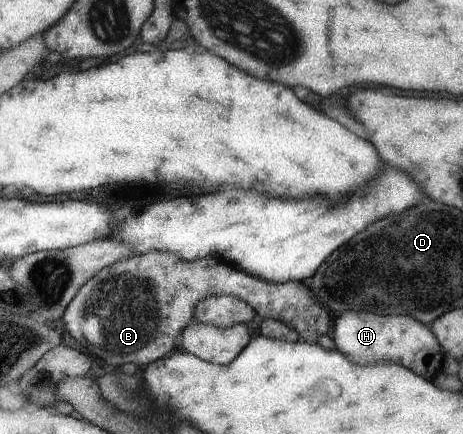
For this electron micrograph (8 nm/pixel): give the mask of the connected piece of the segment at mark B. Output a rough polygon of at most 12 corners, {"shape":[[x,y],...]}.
{"shape":[[160,251],[99,271],[68,333],[113,365],[173,347],[211,295],[301,339],[329,333],[301,282]]}

